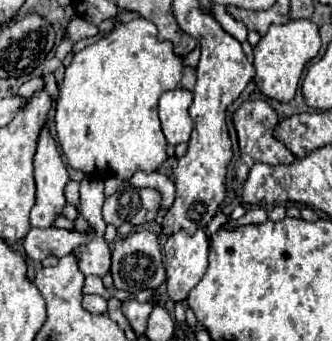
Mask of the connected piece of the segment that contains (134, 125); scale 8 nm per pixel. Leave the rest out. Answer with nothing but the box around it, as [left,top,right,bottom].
[56,18,184,178]

